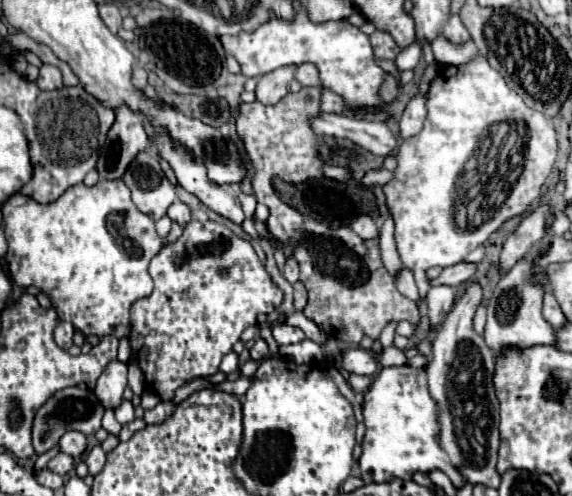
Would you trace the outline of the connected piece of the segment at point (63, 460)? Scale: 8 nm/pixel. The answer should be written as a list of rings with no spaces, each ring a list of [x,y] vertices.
[[[59,452],[59,454],[47,464],[47,468],[49,468],[51,472],[57,472],[57,474],[61,474],[61,476],[69,474],[69,472],[73,470],[73,466],[75,466],[75,460],[73,460],[69,454],[63,454],[63,452]]]

